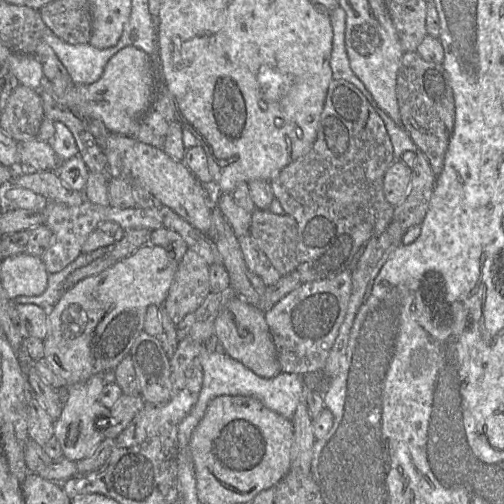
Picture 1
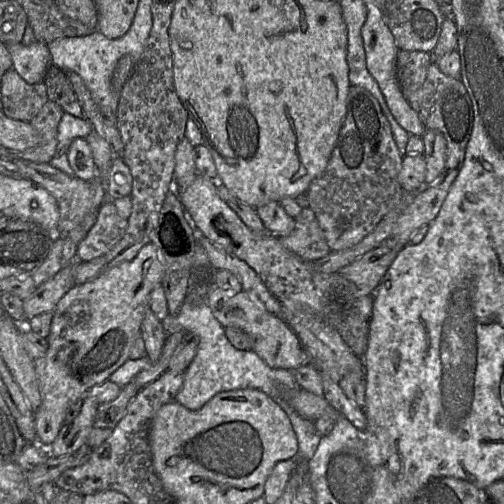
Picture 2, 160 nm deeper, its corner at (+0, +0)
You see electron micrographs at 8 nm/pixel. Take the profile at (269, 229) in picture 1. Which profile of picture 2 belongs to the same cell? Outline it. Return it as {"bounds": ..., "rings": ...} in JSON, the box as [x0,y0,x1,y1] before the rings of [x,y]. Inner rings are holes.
{"bounds":[278,204,329,262],"rings":[[[309,204],[295,218],[295,223],[291,233],[278,237],[286,249],[309,262],[315,262],[329,253],[324,233]]]}

